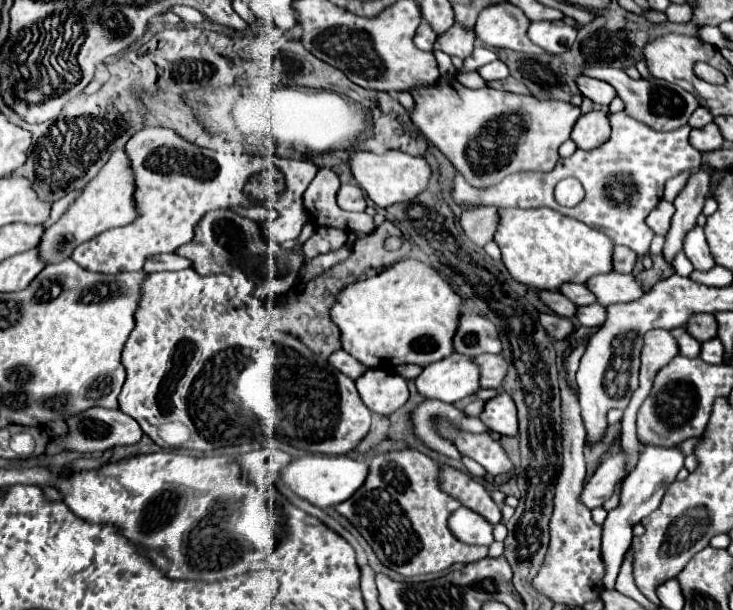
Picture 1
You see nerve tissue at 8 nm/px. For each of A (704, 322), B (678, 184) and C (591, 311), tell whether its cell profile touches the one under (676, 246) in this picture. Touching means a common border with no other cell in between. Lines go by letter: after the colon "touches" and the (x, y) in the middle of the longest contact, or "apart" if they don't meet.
A: apart
B: touches (686, 184)
C: apart

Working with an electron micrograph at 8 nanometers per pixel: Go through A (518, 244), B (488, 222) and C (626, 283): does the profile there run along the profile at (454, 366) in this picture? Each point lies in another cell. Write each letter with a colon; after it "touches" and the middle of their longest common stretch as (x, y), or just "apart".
A: apart
B: apart
C: apart

